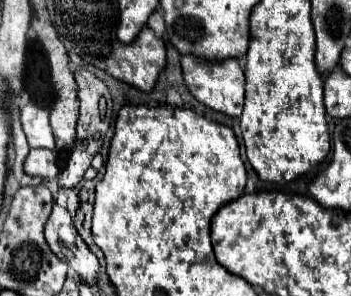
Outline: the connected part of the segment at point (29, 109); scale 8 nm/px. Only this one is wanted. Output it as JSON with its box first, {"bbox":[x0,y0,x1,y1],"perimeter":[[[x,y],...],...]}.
{"bbox":[20,103,54,149],"perimeter":[[[28,103],[20,111],[22,115],[22,127],[28,139],[30,147],[44,147],[54,149],[54,135],[48,123],[48,109],[40,107],[36,103]]]}

